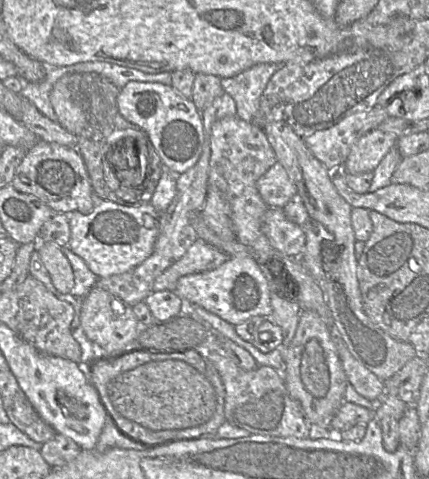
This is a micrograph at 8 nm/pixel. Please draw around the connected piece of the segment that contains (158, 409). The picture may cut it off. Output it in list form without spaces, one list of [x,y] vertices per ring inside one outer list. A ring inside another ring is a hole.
[[[180,360],[151,361],[121,373],[108,384],[108,397],[124,418],[150,430],[186,429],[207,422],[216,411],[216,393],[194,367]]]

